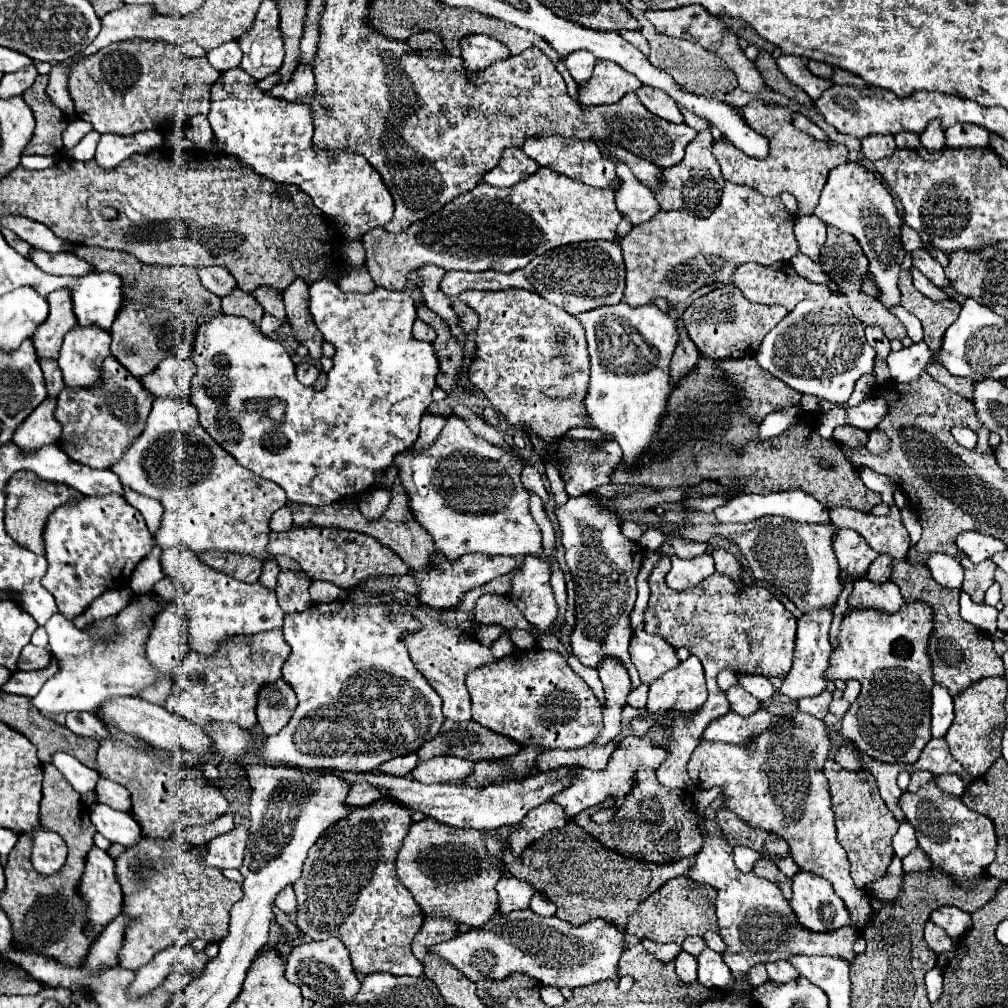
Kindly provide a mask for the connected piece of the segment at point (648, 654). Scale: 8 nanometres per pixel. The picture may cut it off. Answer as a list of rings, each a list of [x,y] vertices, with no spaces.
[[[646,631],[634,633],[630,643],[630,659],[638,669],[642,683],[648,685],[680,663],[676,649],[668,641],[658,635],[648,635]]]

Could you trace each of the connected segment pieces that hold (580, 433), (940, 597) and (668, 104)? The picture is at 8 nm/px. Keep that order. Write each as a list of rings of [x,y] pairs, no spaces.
[[[585,427],[572,428],[566,433],[567,437],[570,439],[580,439],[580,440],[598,440],[603,435],[603,432],[598,429],[588,429]]]
[[[906,559],[892,561],[890,581],[894,581],[900,587],[904,601],[926,601],[934,609],[936,627],[928,643],[928,651],[934,667],[934,683],[946,687],[950,695],[956,697],[972,683],[984,677],[1004,677],[1004,665],[1002,665],[1002,659],[994,653],[992,639],[984,631],[980,631],[978,627],[974,627],[972,623],[960,617],[960,605],[958,605],[960,589],[942,587],[940,583],[934,581],[926,565],[912,565]]]
[[[642,85],[642,87],[636,91],[636,95],[638,95],[638,99],[642,101],[642,105],[644,105],[650,113],[654,113],[654,115],[658,115],[658,117],[662,117],[662,119],[666,119],[666,121],[672,121],[672,123],[682,123],[682,121],[684,121],[678,105],[676,105],[674,99],[672,99],[670,95],[666,95],[664,91],[658,91],[658,89],[654,89],[654,87]]]

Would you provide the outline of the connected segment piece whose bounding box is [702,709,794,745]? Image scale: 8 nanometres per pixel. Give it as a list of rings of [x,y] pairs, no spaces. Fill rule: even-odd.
[[[758,709],[756,713],[752,713],[748,717],[740,717],[738,713],[728,711],[724,717],[718,717],[716,721],[708,723],[702,737],[708,741],[746,745],[748,741],[752,741],[756,735],[768,731],[770,727],[788,725],[788,723],[794,723],[794,721],[782,719],[780,715],[772,715],[766,709]]]

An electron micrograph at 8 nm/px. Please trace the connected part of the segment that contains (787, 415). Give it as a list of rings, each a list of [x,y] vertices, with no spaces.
[[[788,407],[784,411],[776,411],[776,413],[770,413],[762,425],[760,425],[760,439],[772,439],[772,437],[778,437],[782,431],[786,431],[792,421],[796,421],[798,415],[802,415],[804,409],[802,407]]]

